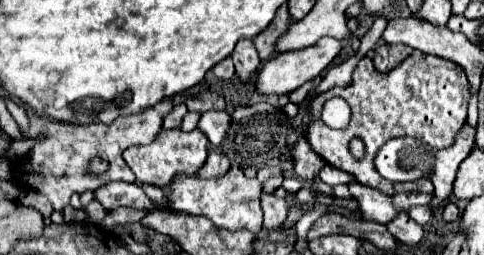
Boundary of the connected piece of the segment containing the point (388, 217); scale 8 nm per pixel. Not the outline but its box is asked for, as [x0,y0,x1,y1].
[349,182,401,224]

